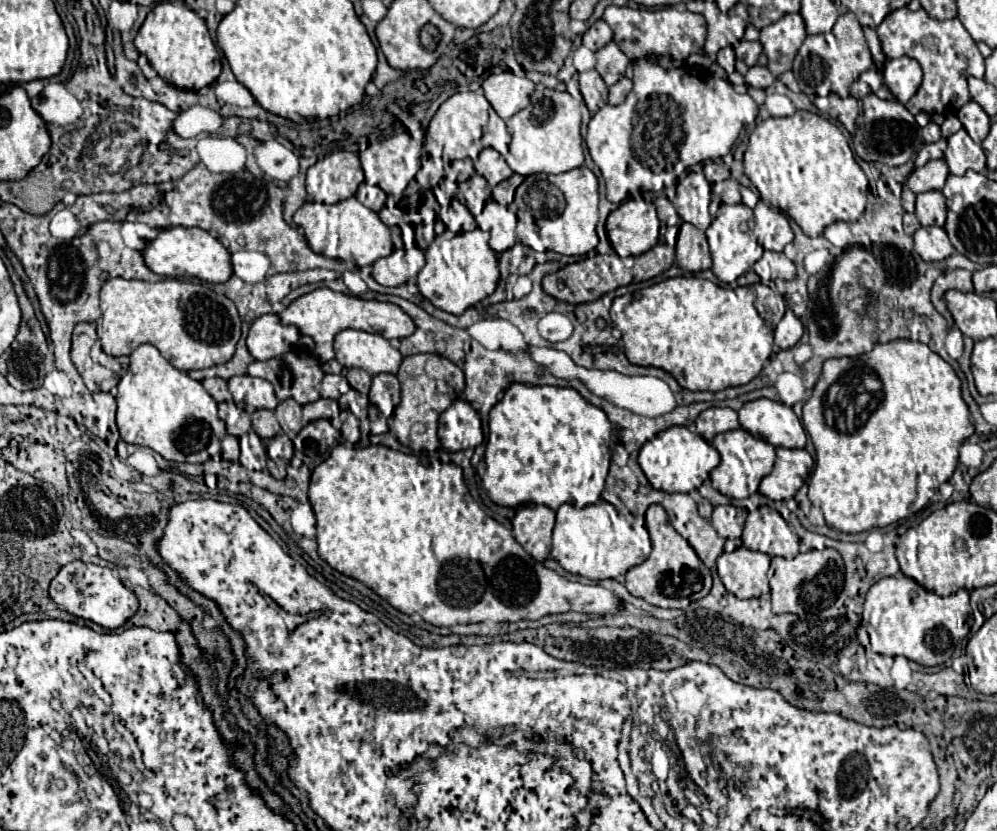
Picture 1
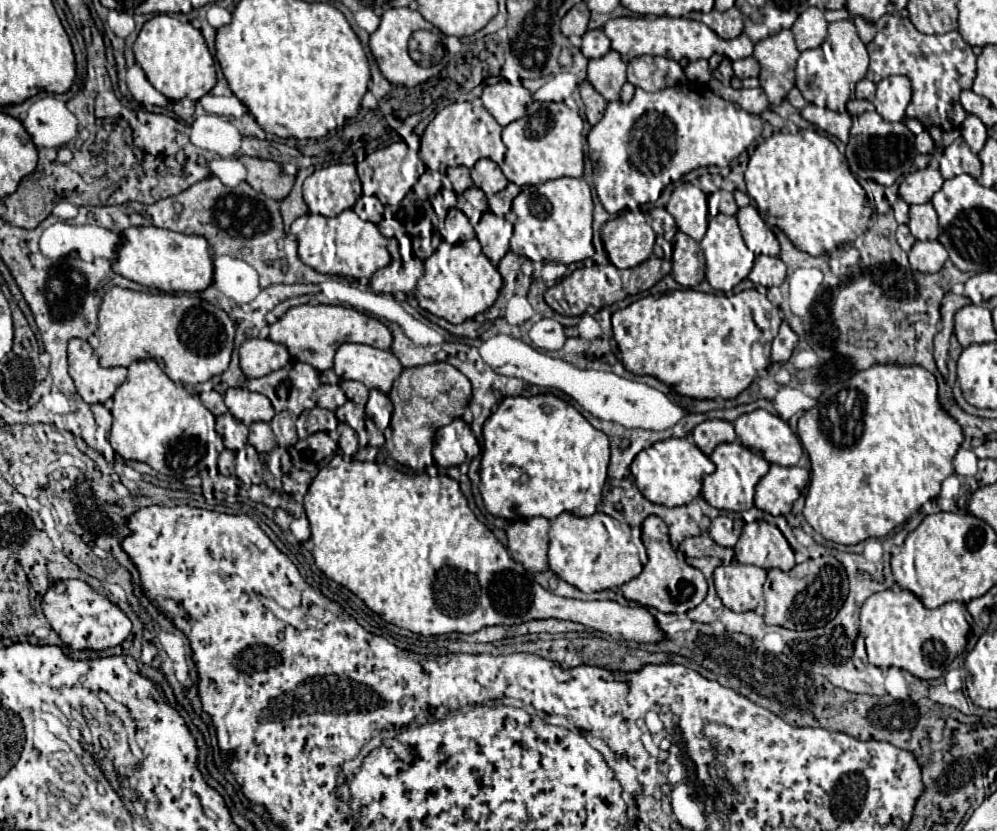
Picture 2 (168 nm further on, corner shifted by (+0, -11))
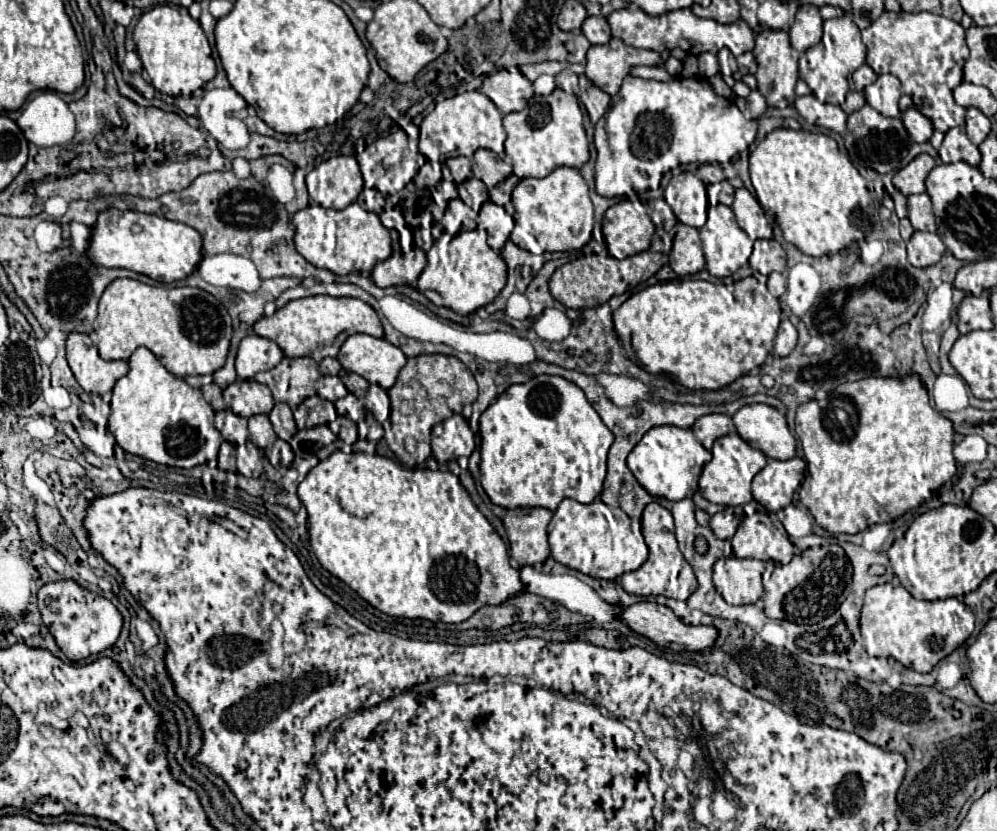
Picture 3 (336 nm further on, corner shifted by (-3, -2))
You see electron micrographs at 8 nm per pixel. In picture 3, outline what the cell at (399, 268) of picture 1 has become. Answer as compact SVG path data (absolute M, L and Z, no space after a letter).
M391 230L395 240L393 240L393 254L377 262L373 268L373 282L379 288L387 286L399 286L399 284L415 284L419 274L423 272L427 264L427 256L421 248L413 244L413 236L405 234L403 230Z

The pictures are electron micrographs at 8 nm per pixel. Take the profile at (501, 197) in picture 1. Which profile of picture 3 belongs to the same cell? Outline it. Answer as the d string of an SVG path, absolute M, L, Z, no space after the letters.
M511 174L509 178L505 178L505 182L499 182L497 186L493 186L493 188L489 190L489 198L491 198L497 206L505 206L505 204L511 200L511 192L513 192L513 188L517 186L517 182L519 182L519 178L517 178L515 174Z

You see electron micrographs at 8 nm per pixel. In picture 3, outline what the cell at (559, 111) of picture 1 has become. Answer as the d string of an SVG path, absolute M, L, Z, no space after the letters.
M555 88L549 96L533 96L525 110L503 118L503 128L507 132L504 160L512 166L517 178L545 178L559 166L581 168L589 160L589 142L579 100L561 88Z

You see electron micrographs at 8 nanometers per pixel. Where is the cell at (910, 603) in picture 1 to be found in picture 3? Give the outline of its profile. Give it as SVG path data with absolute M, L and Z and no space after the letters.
M897 580L869 588L861 610L861 634L863 634L863 648L867 650L867 654L895 658L905 668L911 668L915 672L931 672L939 660L947 658L957 646L961 646L973 634L973 626L975 626L973 612L957 598L945 598L933 602L915 600Z

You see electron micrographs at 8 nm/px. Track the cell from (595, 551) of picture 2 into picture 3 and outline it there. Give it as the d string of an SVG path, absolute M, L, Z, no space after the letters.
M565 498L553 512L547 526L551 556L563 566L605 580L617 580L625 572L637 570L647 560L647 544L641 532L641 521L636 518L631 520L625 514L619 514L621 520L617 520L613 514L615 512L611 512L600 498L591 504Z

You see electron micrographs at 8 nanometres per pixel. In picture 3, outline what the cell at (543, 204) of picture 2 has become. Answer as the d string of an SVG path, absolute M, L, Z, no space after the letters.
M557 168L545 178L523 178L515 186L515 202L505 210L514 218L510 240L532 254L577 250L591 240L593 204L589 188L575 168Z

